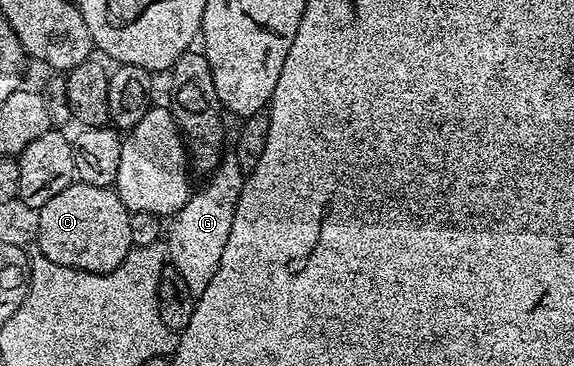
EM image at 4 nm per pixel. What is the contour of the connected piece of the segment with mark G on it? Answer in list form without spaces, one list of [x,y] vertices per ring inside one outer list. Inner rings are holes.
[[[223,112],[222,127],[225,129],[221,161],[215,171],[207,178],[208,183],[198,192],[193,192],[184,206],[171,216],[164,233],[164,245],[167,249],[171,266],[182,276],[189,292],[195,297],[202,295],[219,268],[221,254],[227,245],[232,231],[232,222],[236,205],[243,193],[246,172],[237,160],[236,144],[241,134],[244,117],[230,112]]]

